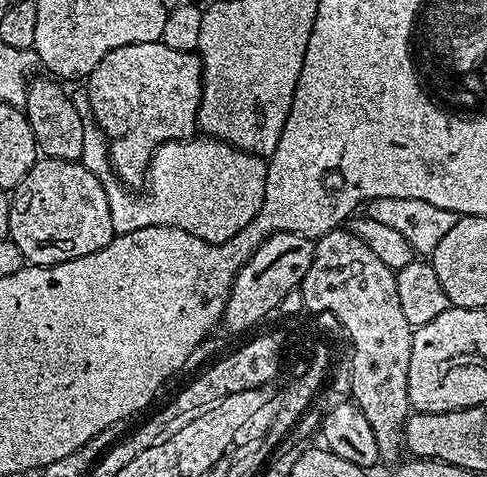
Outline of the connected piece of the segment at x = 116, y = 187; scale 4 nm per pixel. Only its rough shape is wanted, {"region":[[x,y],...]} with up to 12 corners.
{"region":[[85,91],[81,163],[115,234],[180,227],[223,245],[260,211],[266,161],[165,141],[144,188],[119,181]]}

